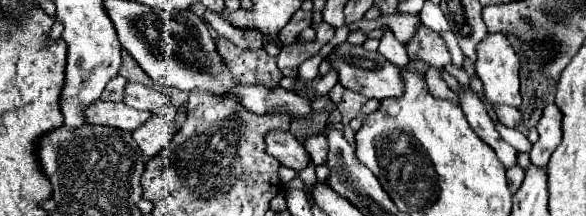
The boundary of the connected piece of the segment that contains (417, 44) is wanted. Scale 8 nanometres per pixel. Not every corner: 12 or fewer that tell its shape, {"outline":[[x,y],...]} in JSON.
{"outline":[[418,25],[406,43],[412,61],[442,69],[450,63],[444,39]]}

